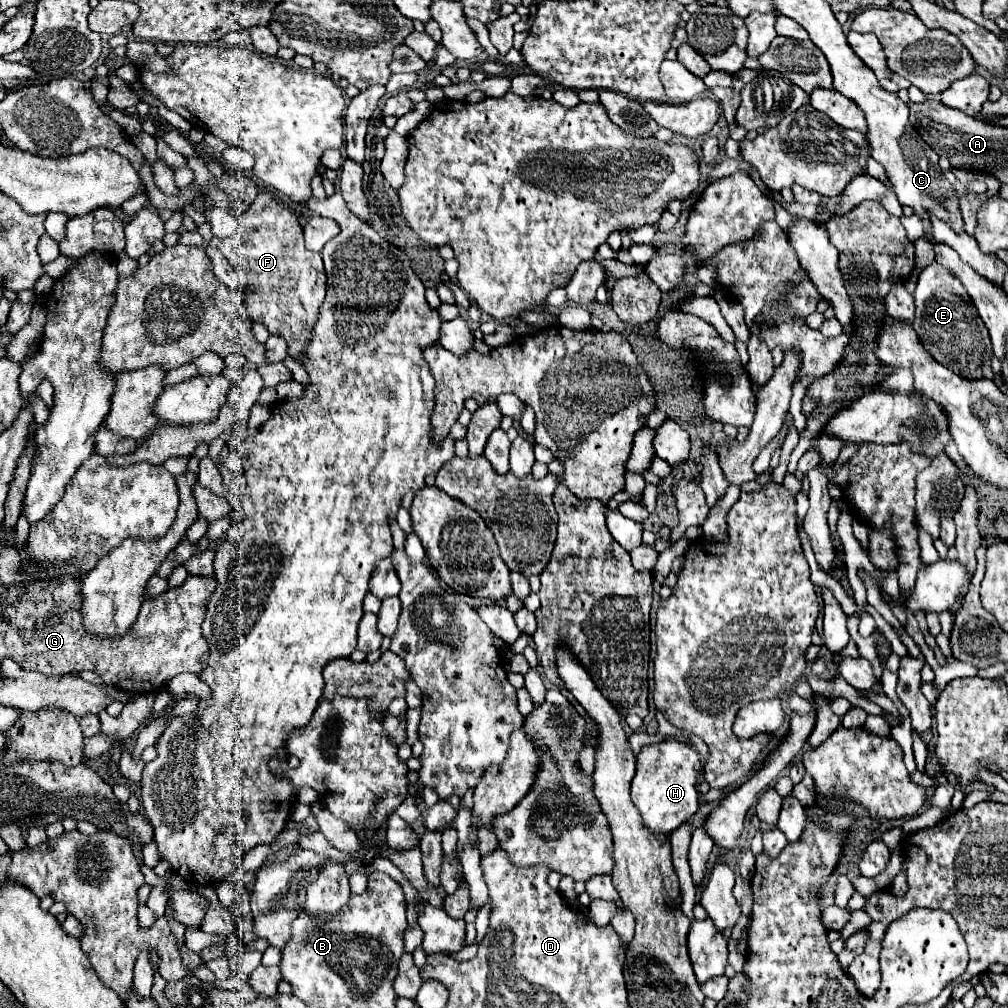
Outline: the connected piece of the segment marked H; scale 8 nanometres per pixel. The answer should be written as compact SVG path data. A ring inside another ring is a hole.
M666 739L662 743L644 745L636 757L636 775L632 779L632 801L636 803L644 823L654 833L670 835L698 811L696 785L702 775L698 751L688 743Z

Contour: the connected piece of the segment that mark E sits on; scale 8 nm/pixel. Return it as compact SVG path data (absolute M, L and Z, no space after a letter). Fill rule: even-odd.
M932 261L920 275L916 285L916 319L914 329L924 345L924 349L944 367L960 373L966 365L966 353L992 353L992 343L988 337L988 329L976 307L972 305L968 293L960 287L958 279L944 267Z

